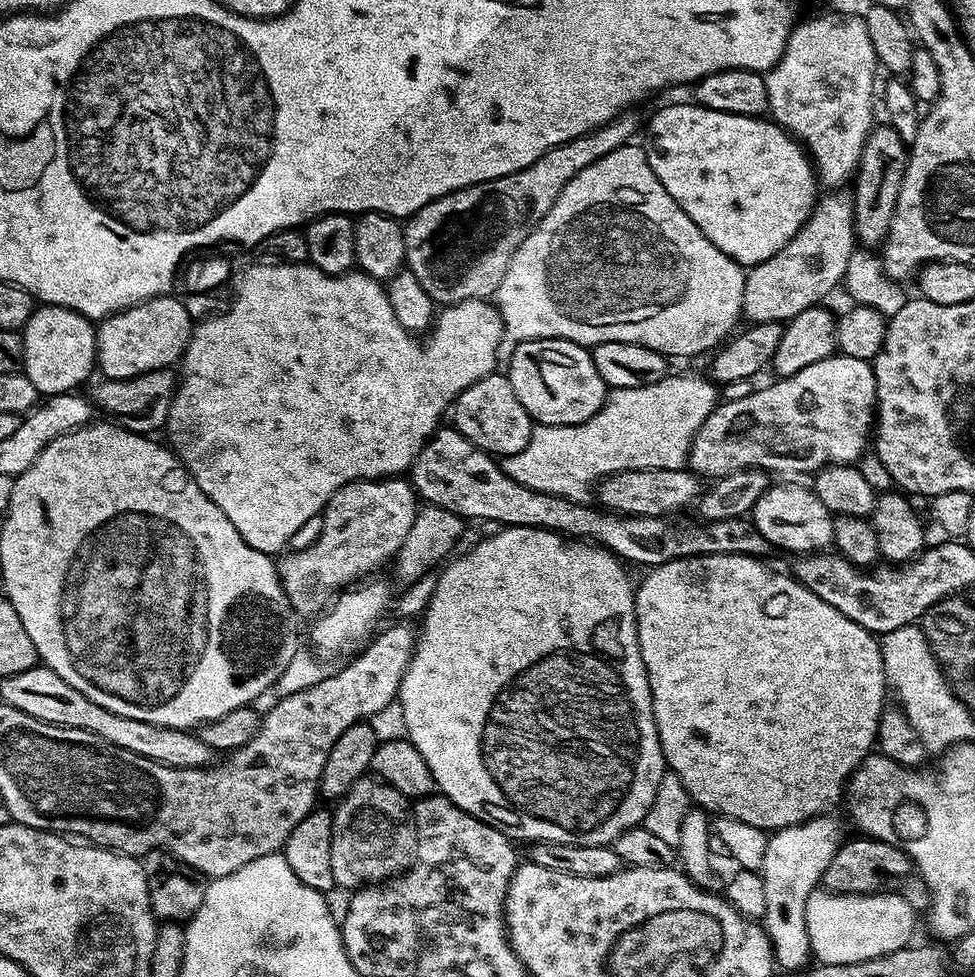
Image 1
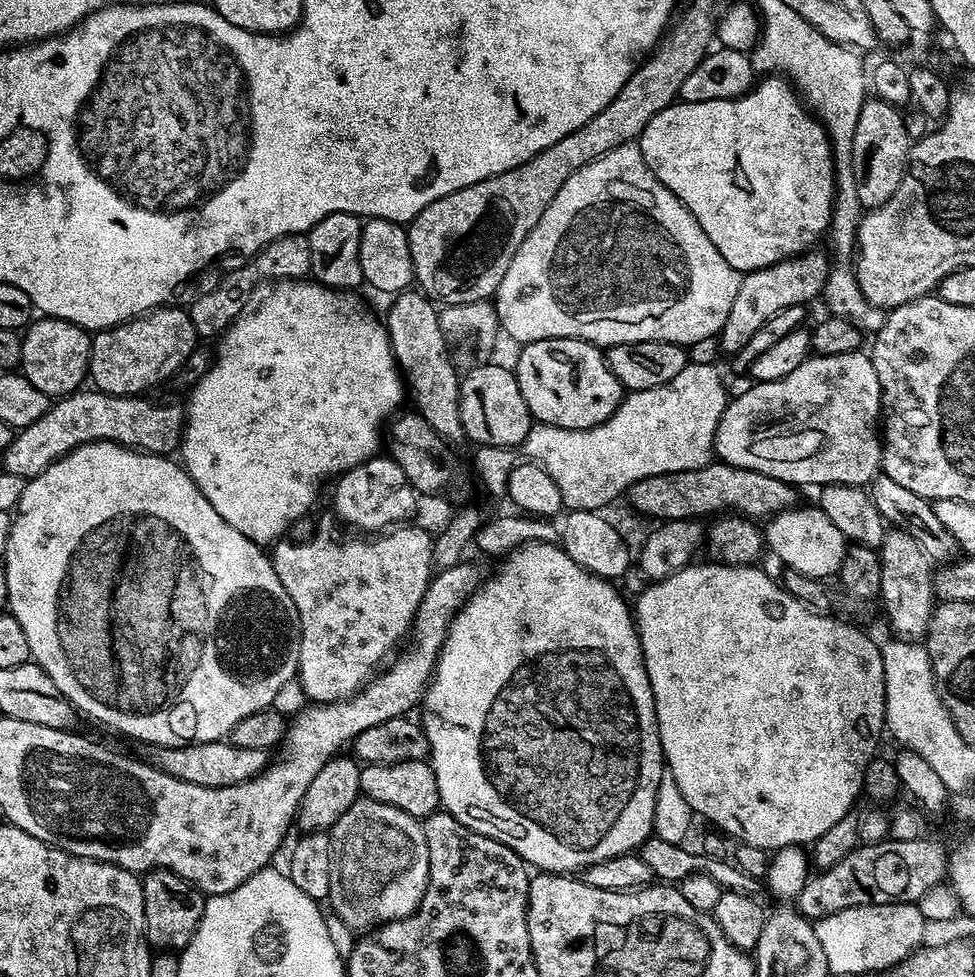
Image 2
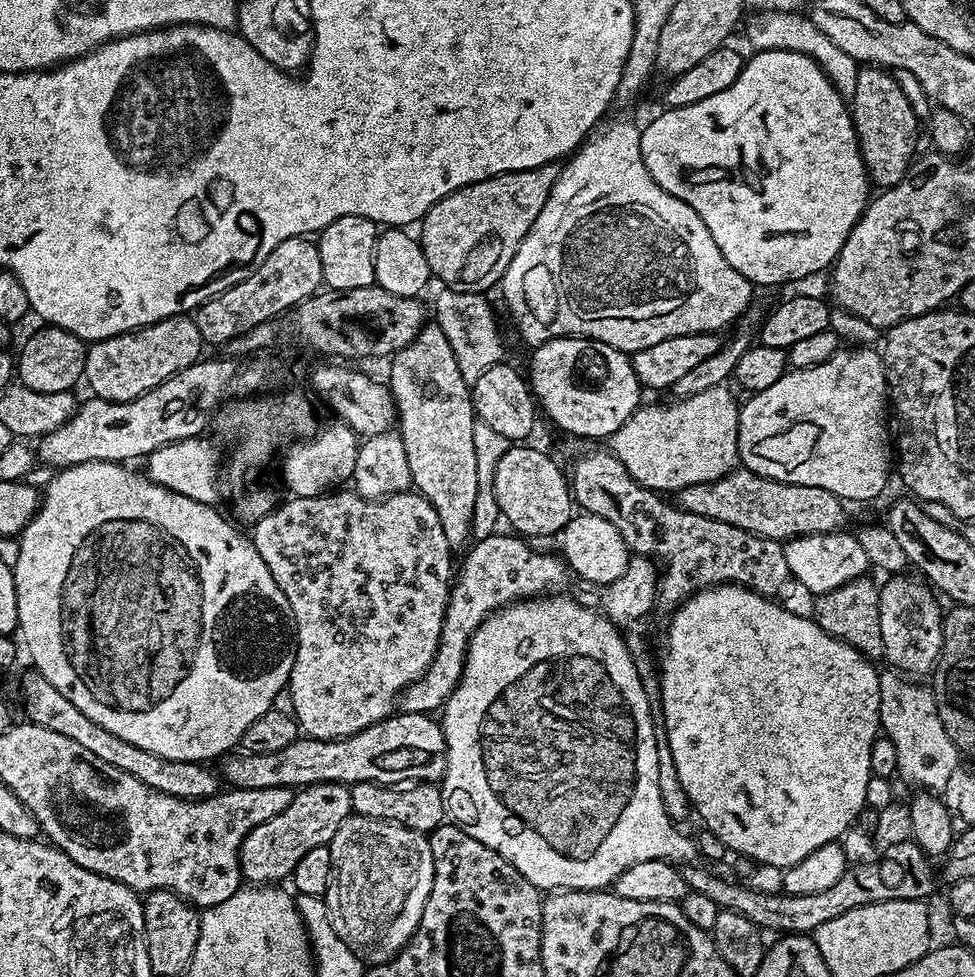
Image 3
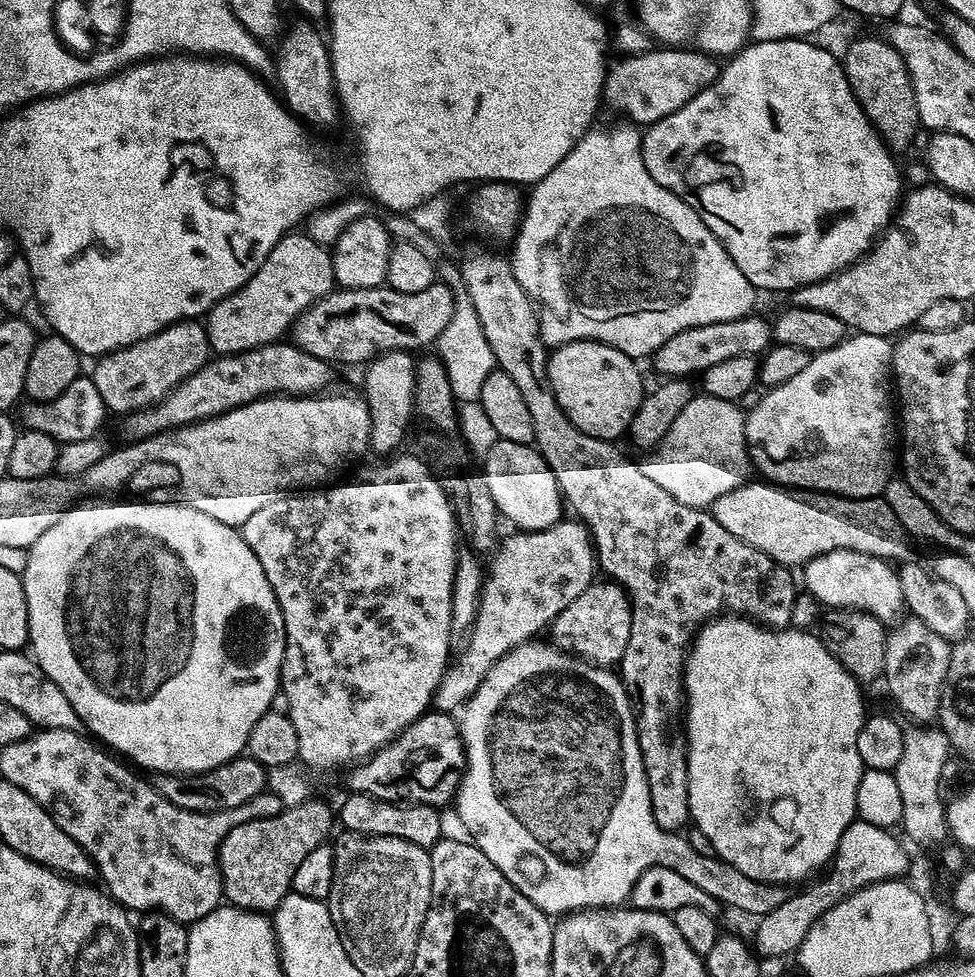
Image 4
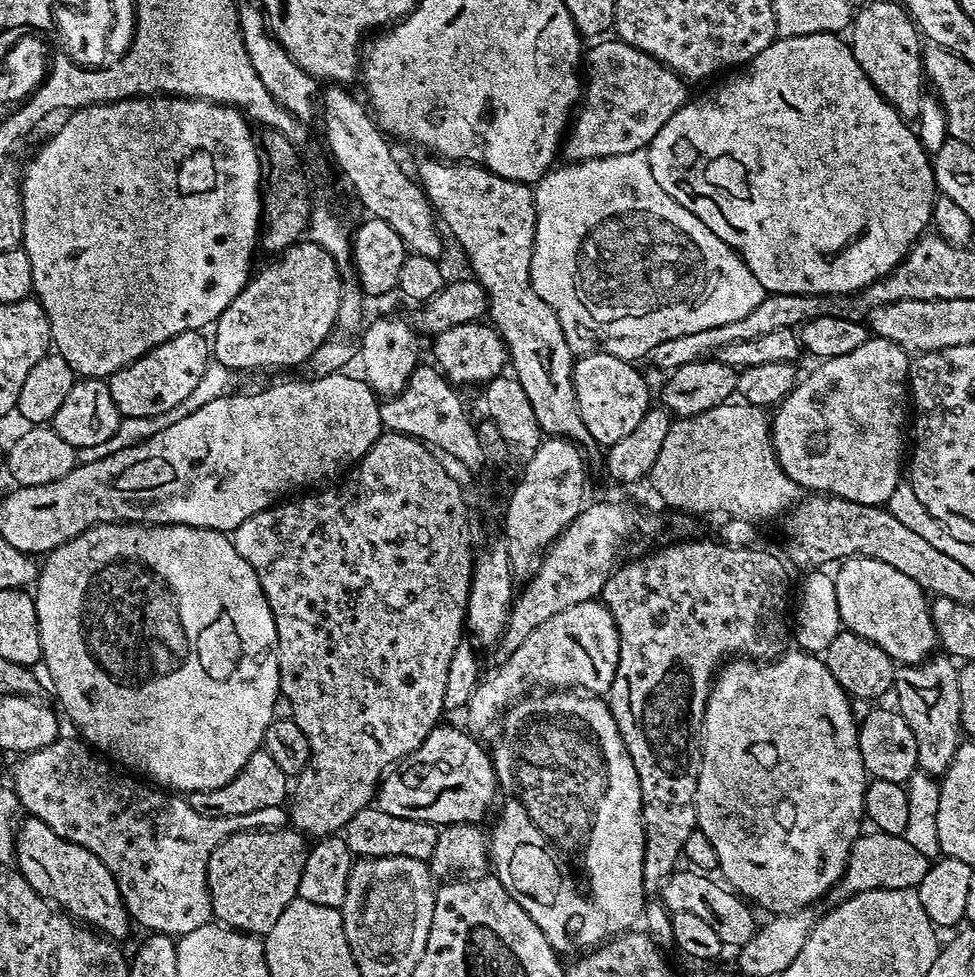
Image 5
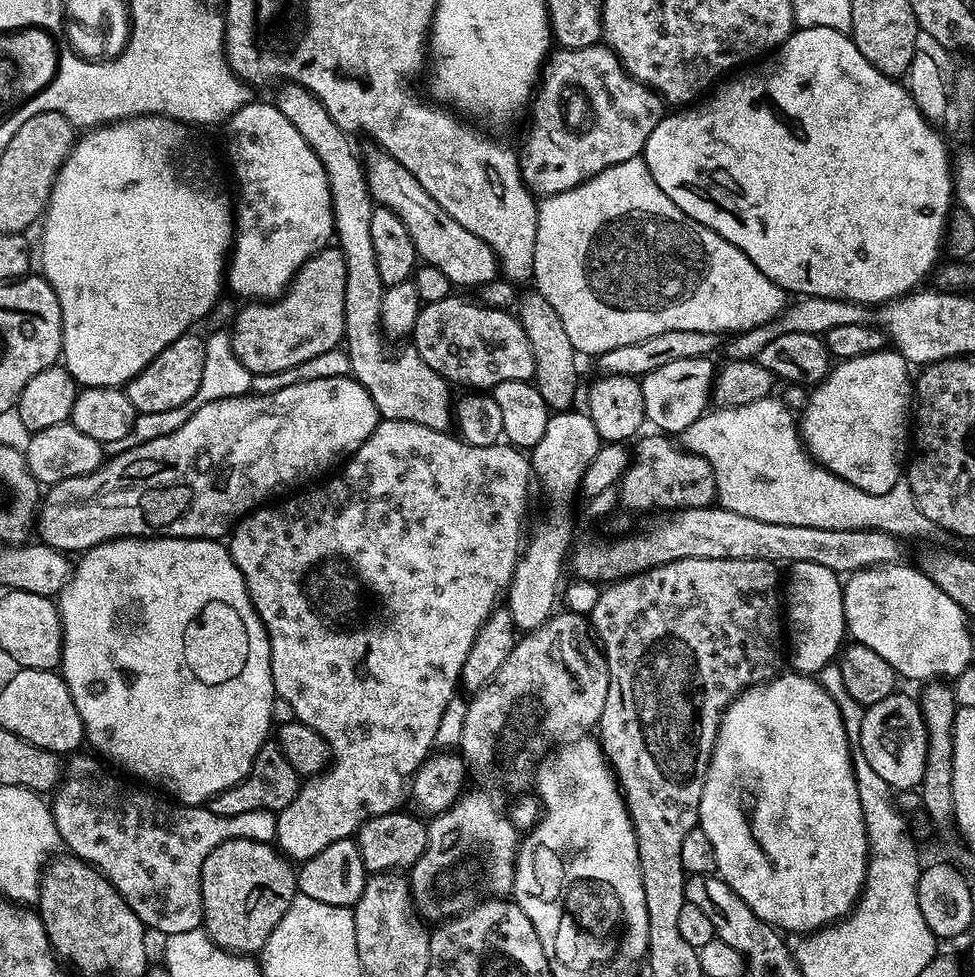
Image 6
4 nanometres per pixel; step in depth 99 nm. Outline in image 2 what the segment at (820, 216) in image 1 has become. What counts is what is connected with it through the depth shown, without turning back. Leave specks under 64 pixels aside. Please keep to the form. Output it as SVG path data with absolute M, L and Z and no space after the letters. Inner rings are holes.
M809 250L801 252L799 256L792 256L789 260L780 260L777 264L772 264L769 268L759 268L756 272L749 272L741 279L740 289L738 290L738 298L734 298L734 306L730 306L730 314L726 314L726 322L722 326L718 343L724 352L735 354L742 350L742 346L746 346L746 342L750 342L750 338L759 328L764 325L767 320L774 318L774 314L778 314L778 310L786 310L786 306L798 306L799 304L811 305L812 299L819 297L824 291L824 283L828 277L829 257L824 256L817 250Z

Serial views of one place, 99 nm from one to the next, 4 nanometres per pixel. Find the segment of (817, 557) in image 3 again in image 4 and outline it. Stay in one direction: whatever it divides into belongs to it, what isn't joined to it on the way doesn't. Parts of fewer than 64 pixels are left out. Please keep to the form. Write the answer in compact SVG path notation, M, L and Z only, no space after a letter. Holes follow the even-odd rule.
M830 550L830 554L822 554L811 560L809 564L803 565L803 572L804 584L808 587L805 588L807 595L816 599L825 609L847 608L854 612L865 612L882 622L892 619L895 621L905 611L899 571L887 560L879 560L876 556L854 550Z

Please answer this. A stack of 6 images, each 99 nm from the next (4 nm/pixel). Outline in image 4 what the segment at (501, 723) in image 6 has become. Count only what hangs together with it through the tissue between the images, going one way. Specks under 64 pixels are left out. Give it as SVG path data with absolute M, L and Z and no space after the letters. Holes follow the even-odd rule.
M600 578L582 590L582 594L578 594L578 598L556 616L550 625L550 640L561 652L570 652L589 664L616 666L626 650L626 642L630 642L631 621L632 603L628 601L623 586Z

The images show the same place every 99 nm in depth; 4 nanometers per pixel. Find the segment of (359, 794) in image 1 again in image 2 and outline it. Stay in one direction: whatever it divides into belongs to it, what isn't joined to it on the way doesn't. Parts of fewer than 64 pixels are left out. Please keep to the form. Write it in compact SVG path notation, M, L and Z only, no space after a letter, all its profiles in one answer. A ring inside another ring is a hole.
M361 798L352 803L350 810L346 810L346 814L342 814L342 818L338 818L338 822L330 830L330 835L332 837L332 869L330 870L330 890L328 891L327 903L329 905L332 904L331 911L340 917L345 928L349 930L357 930L356 928L371 930L380 927L382 924L388 924L391 920L400 920L404 916L411 914L411 912L416 911L428 885L428 847L426 846L426 834L424 833L423 823L417 817L406 814L394 806L386 806L382 802L374 802L367 798Z

